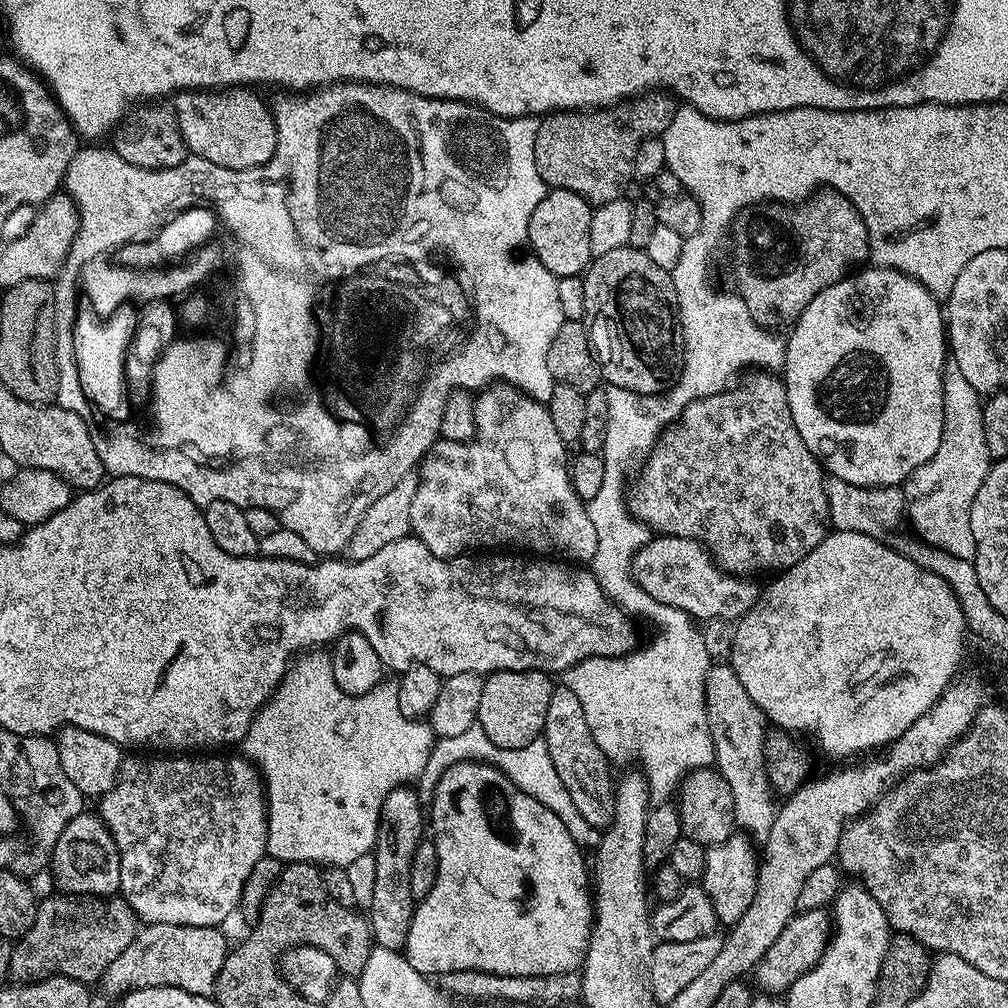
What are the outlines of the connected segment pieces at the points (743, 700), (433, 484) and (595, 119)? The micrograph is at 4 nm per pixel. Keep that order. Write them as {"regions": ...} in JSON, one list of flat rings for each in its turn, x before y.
{"regions":[[[713,663,706,674,706,722,710,726,710,734,714,742,715,771,730,786,730,794,734,798,734,818,736,828,747,834,753,841,763,842,770,834,770,826,774,826,778,804,772,801,774,789,768,781,768,762,764,759,764,741,766,717,758,705,752,701,750,694,738,682,738,674,731,663]],[[499,382,488,395,484,395,474,405,475,436,469,440,456,441,453,438,440,438,425,454,418,465,418,479,414,503,410,506,410,522,412,532,424,543,426,550,435,556,463,556,473,550,519,550,524,554,535,554,540,558,563,558,568,562,591,562,594,550,598,550,598,534,594,530,594,522,590,522,590,514,585,501,581,500,572,485,569,449,558,438,558,430,554,430,554,422,550,422,547,407,539,400,531,400,519,388,511,384]],[[653,90,613,104,611,108,569,110,545,115,536,125,534,138,534,162,538,166,538,174,549,189,565,188,576,192,593,206,619,200,625,195,624,187,633,183,634,154,638,154,644,140,659,137,667,130,677,107,677,101,667,91]]]}

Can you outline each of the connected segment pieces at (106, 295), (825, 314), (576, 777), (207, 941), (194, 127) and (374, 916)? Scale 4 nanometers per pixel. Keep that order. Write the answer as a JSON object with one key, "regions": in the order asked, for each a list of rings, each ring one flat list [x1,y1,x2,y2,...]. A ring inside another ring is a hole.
{"regions":[[[210,246,193,253,187,262,180,262,176,265,165,267,163,270,153,272,137,270,131,266,100,268,97,270,96,276,92,276,88,280,88,296,92,299,92,304,90,304,91,311,97,314,107,314,113,312,115,308,127,305,129,302,136,302,132,300,147,302,161,298,172,298,175,292,188,294,197,286,202,285,200,283,211,274,217,262,218,254],[188,262,189,264,184,264]],[[868,266,855,274,845,276,837,284,832,284,817,294,810,302,810,306,806,306,806,310,802,310,802,314,791,325,790,331,792,333,787,333,786,336,782,369,790,414,794,418,794,426,798,426,798,434,802,434,802,442,806,442,808,449,815,454,816,459,835,479,854,485,864,485,867,488,900,486,910,474,914,474,914,470,918,470,918,466,934,458,934,450,938,450,938,442,942,442,944,429,946,316,942,311,941,301,932,296,930,290,926,290,926,286,922,286,914,278,893,268]],[[563,686,553,687,542,736,550,750,554,770,558,770,558,778,562,778,566,790,570,790,570,798,574,798,574,806,578,806,582,818,586,818,586,822,590,822,592,828,607,828,608,823,614,818,616,801,616,786,614,775,612,776,614,768,606,754,598,750,598,742,594,742,590,734,586,714,582,711,574,690]],[[144,924,137,931,134,942,130,942,130,946,126,946,126,950,122,950,122,954,118,954,118,958,114,958,114,962,110,962,110,966,106,966,102,985,104,984,105,990,110,995,116,996,115,998,123,997,125,992,146,990,147,988,181,988,190,994,212,996,216,991,218,974,230,951,230,943,228,944,227,938,220,931,219,927]],[[248,86,223,90,177,92,174,107,189,153,230,170,248,170,269,162,276,152,276,123,271,107,263,104]],[[405,786,388,797,384,812,380,816,380,834,376,837,374,849,374,898,367,905,366,919,372,926,372,939,381,948,389,948,400,952,408,943,408,931,412,922,414,901,410,890,410,862,414,858,414,850,426,836,426,808,420,802,419,791,415,787]]]}

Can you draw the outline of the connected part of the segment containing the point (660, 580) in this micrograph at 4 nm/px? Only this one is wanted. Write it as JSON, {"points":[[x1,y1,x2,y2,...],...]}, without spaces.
{"points":[[653,535,632,560,632,577,650,598,682,610,697,622,716,619,735,622,747,614,761,593,758,584,756,588,752,581,755,579,724,571,704,545,681,536]]}

